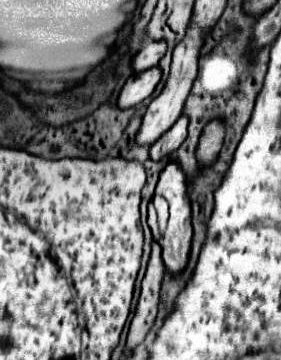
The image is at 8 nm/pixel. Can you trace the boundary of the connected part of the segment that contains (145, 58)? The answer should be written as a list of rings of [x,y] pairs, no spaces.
[[[152,40],[152,42],[148,42],[148,44],[136,54],[136,58],[134,58],[134,62],[132,62],[132,68],[134,68],[136,72],[142,72],[142,70],[148,70],[148,68],[156,66],[156,64],[160,62],[160,58],[166,54],[166,48],[168,48],[166,40]]]

